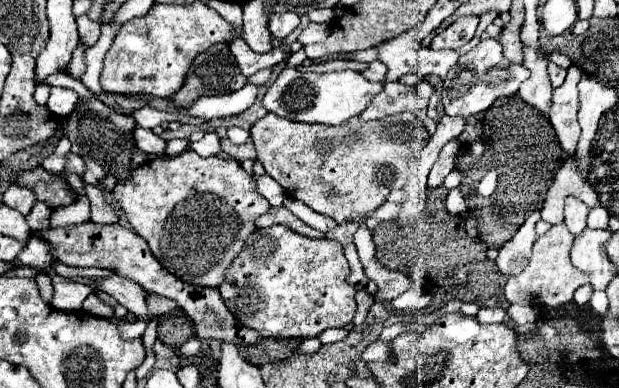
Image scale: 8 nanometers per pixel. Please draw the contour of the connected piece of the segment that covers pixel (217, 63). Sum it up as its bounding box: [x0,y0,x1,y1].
[171,43,247,107]

